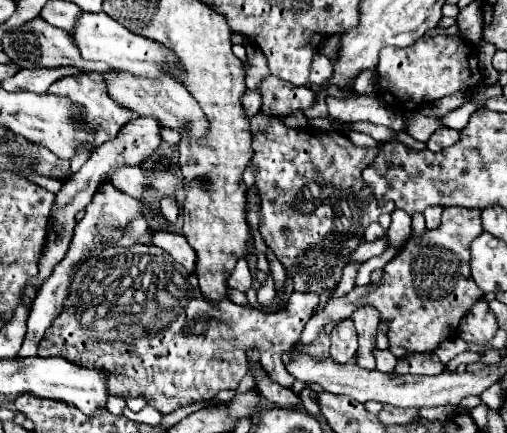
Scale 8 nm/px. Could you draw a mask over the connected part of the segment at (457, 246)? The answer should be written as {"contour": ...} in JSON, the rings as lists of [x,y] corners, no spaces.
{"contour":[[[450,208],[442,214],[442,224],[436,230],[426,230],[422,236],[410,238],[406,246],[384,266],[384,276],[376,284],[356,286],[348,296],[330,300],[322,312],[312,316],[300,336],[300,342],[310,344],[326,324],[350,318],[354,310],[372,306],[380,312],[380,322],[388,326],[390,352],[396,358],[408,354],[434,352],[444,340],[458,332],[460,320],[484,296],[470,274],[470,244],[482,234],[478,210]]]}

